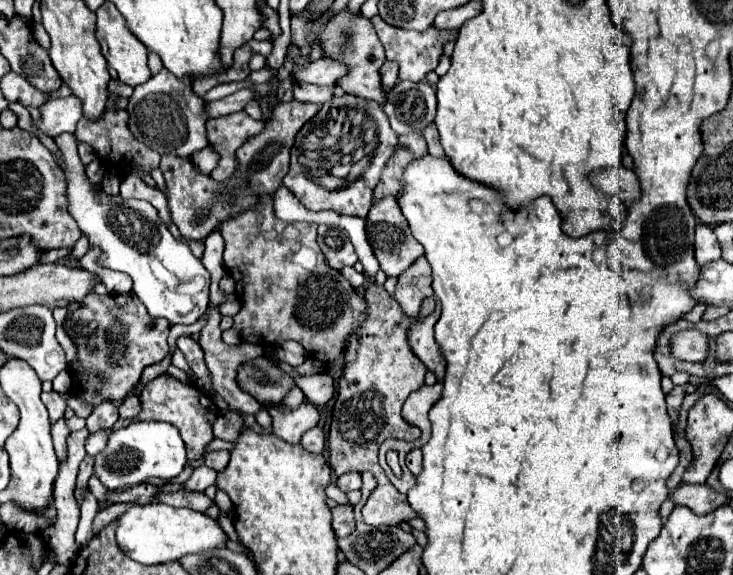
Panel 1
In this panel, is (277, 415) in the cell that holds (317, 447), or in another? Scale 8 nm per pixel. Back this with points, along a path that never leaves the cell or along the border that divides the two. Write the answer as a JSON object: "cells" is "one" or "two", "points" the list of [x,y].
{"cells":"two","points":[[300,443],[302,436],[308,430],[311,430],[312,428],[315,428],[318,425]]}

